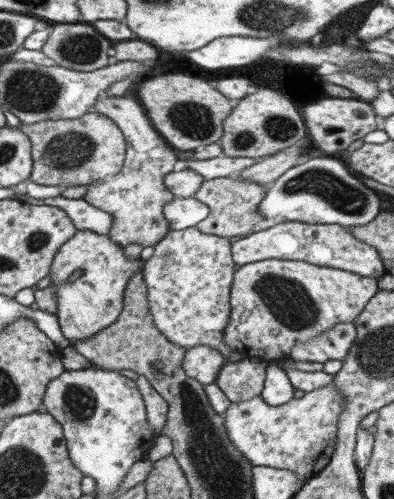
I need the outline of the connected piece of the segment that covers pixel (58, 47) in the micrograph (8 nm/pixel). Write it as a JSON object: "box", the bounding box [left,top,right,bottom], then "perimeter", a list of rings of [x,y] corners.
{"box":[40,23,112,72],"perimeter":[[[88,23],[55,24],[50,28],[51,32],[40,50],[46,57],[53,59],[56,65],[82,72],[94,71],[108,65],[106,59],[112,50],[110,40],[100,35]]]}

